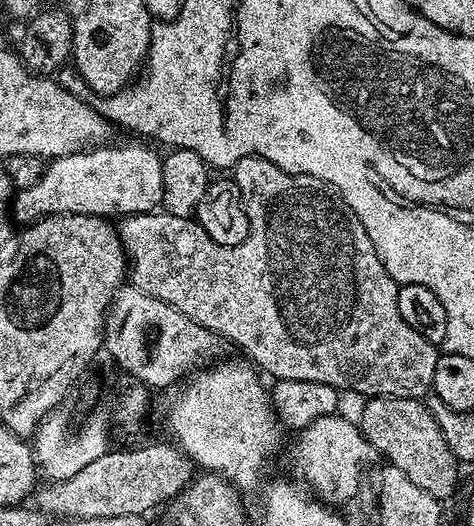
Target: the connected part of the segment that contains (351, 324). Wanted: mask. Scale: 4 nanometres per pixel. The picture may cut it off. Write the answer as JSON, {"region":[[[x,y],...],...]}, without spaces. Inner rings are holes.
{"region":[[[244,156],[231,169],[231,179],[239,186],[239,194],[243,198],[243,206],[249,223],[249,233],[239,246],[219,246],[207,230],[198,224],[196,219],[188,216],[176,216],[164,210],[151,212],[134,212],[132,216],[126,216],[120,221],[119,231],[121,244],[126,250],[131,261],[131,280],[139,290],[151,294],[151,298],[159,298],[175,310],[187,314],[195,322],[199,322],[205,328],[217,332],[230,345],[242,348],[248,359],[266,377],[273,376],[278,380],[302,380],[303,382],[323,382],[327,386],[349,392],[358,392],[361,398],[374,396],[390,396],[391,398],[407,398],[408,400],[421,400],[430,395],[433,379],[435,378],[435,362],[439,355],[438,345],[427,342],[419,330],[411,330],[407,322],[403,322],[403,314],[399,314],[399,302],[397,301],[398,284],[393,281],[391,274],[379,262],[379,254],[375,254],[375,246],[371,246],[371,238],[367,238],[367,230],[363,230],[363,222],[355,218],[355,214],[348,208],[341,197],[319,178],[311,178],[307,174],[291,174],[287,170],[279,170],[271,162],[267,162],[258,156]]]}

